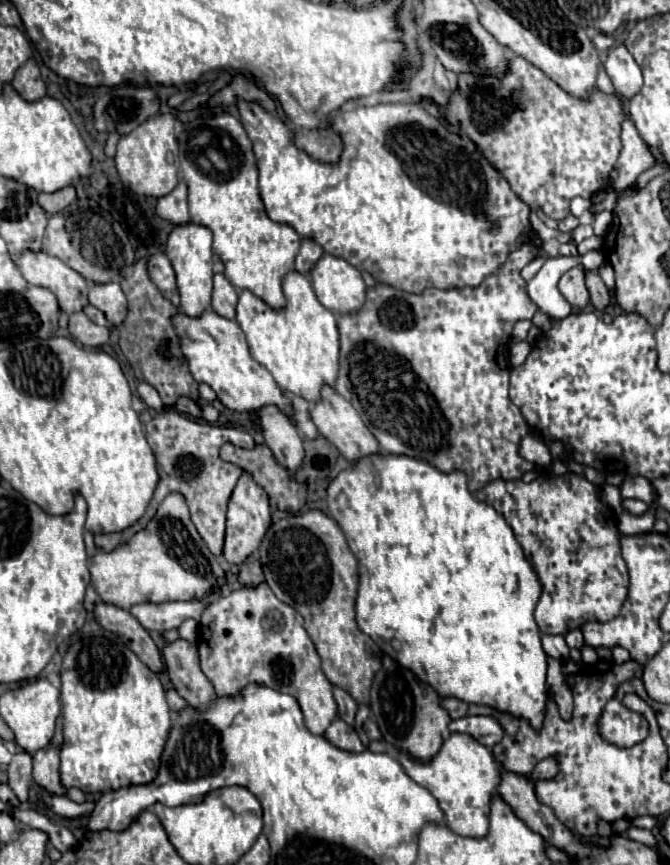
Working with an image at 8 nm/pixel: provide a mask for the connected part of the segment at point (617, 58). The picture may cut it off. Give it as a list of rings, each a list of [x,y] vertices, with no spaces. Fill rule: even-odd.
[[[623,44],[609,50],[609,56],[603,66],[605,66],[617,94],[621,94],[625,100],[633,98],[641,90],[641,86],[643,86],[641,68],[637,66],[637,62],[633,60],[633,56],[629,54],[629,50]]]

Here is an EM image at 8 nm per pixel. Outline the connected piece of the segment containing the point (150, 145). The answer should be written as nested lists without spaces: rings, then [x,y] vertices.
[[[157,114],[151,116],[151,120],[145,120],[135,128],[135,132],[129,132],[127,136],[119,138],[117,152],[115,152],[115,164],[119,178],[125,186],[129,186],[135,194],[141,196],[153,196],[161,198],[169,194],[177,182],[179,182],[179,146],[175,132],[173,132],[175,116],[173,114]]]

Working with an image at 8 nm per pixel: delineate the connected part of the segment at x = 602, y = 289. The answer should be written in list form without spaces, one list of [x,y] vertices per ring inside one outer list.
[[[587,270],[587,290],[589,290],[593,306],[597,310],[605,310],[605,306],[609,304],[609,292],[607,292],[607,286],[603,284],[603,280],[599,278],[599,274],[593,270]]]

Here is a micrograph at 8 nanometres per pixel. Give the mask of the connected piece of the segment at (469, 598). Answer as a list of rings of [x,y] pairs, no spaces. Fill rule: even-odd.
[[[395,454],[365,456],[365,458],[359,458],[351,468],[341,470],[331,480],[331,484],[327,486],[327,508],[329,508],[331,518],[335,518],[339,528],[343,530],[347,544],[359,562],[359,592],[357,592],[357,602],[355,602],[359,628],[367,636],[371,636],[401,666],[413,670],[417,674],[417,678],[421,678],[423,682],[429,682],[441,698],[455,696],[455,698],[471,702],[471,704],[493,706],[497,710],[525,718],[535,730],[539,730],[543,724],[545,702],[547,702],[547,694],[549,694],[547,684],[545,684],[547,654],[541,648],[541,634],[539,634],[539,628],[533,618],[535,604],[539,602],[539,596],[541,596],[541,584],[539,584],[539,578],[533,572],[531,564],[525,560],[523,550],[521,550],[519,542],[515,540],[513,530],[503,520],[503,516],[499,512],[495,512],[495,508],[491,508],[487,502],[477,500],[469,492],[465,472],[453,470],[453,472],[445,474],[445,472],[439,472],[435,466],[427,464],[425,460],[415,460],[409,456],[395,456]],[[393,638],[401,642],[399,650],[393,650],[393,646],[391,646]]]

